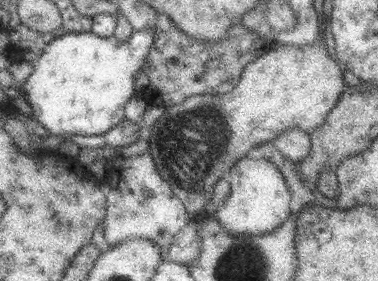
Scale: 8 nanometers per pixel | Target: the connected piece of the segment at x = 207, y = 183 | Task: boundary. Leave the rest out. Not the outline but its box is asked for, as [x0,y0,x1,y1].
[145,27,346,214]

